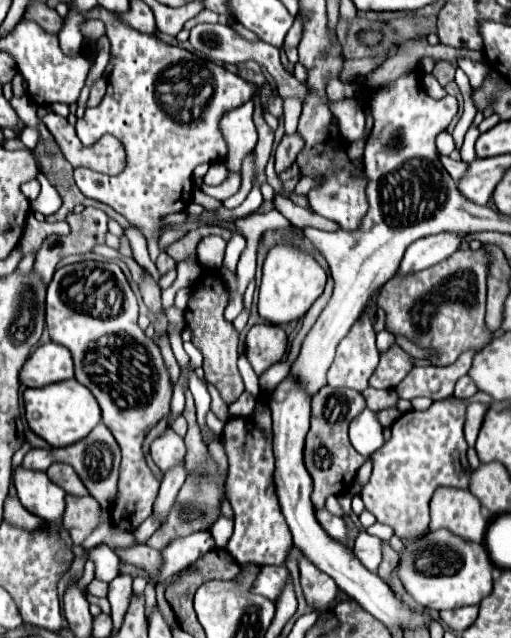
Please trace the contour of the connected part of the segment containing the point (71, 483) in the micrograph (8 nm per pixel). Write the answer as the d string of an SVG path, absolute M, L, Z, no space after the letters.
M54 462L48 470L46 470L48 478L54 480L60 488L66 490L66 494L74 494L74 496L88 496L86 486L82 484L82 480L78 478L78 474L74 472L74 468L70 464L62 464L62 462Z

